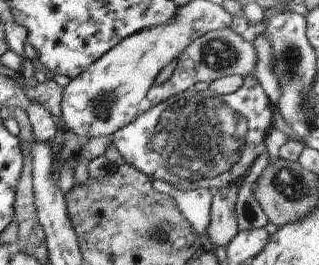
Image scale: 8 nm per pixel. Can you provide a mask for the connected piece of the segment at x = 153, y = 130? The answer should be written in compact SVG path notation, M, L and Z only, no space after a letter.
M248 75L236 92L219 95L209 89L195 91L193 87L184 93L167 98L139 114L128 126L117 130L111 139L118 152L129 165L137 168L151 179L160 179L180 190L228 189L235 185L238 192L247 177L254 161L266 151L264 140L272 129L272 104L260 81L254 75Z

